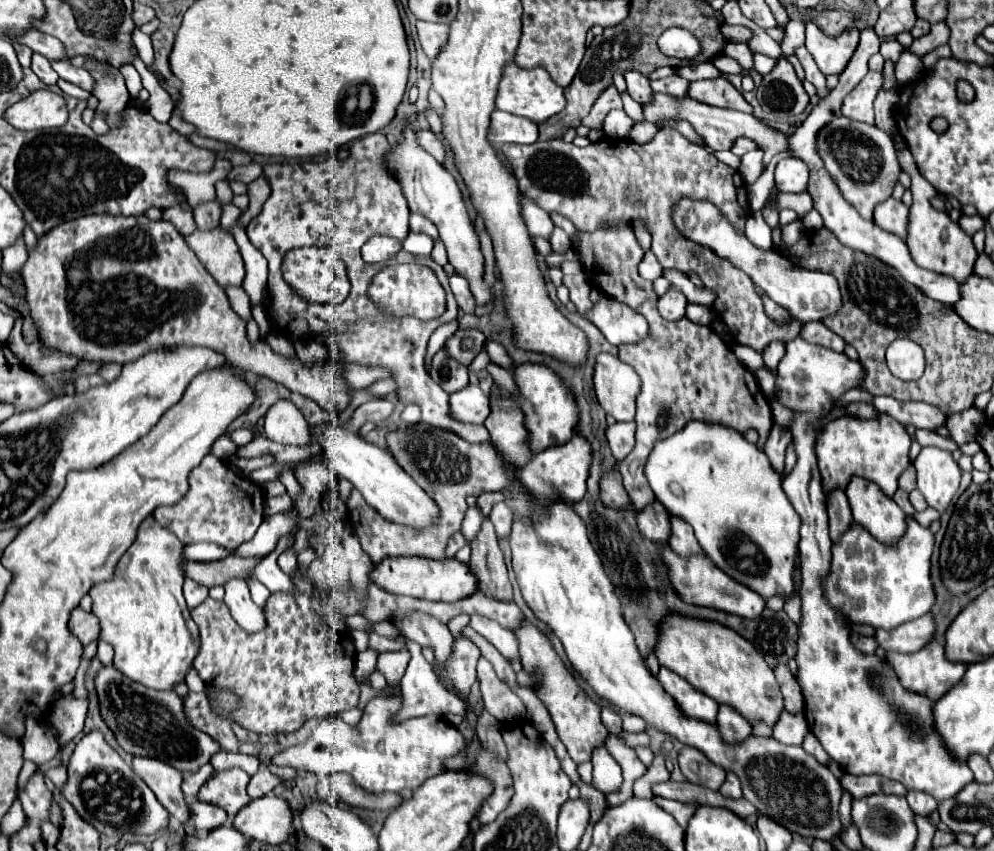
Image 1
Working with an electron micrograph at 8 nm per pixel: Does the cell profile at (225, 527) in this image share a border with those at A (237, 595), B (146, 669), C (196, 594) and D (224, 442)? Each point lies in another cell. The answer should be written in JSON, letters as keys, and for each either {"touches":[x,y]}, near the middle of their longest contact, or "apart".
{"A":"apart","B":{"touches":[168,529]},"C":"apart","D":{"touches":[216,456]}}

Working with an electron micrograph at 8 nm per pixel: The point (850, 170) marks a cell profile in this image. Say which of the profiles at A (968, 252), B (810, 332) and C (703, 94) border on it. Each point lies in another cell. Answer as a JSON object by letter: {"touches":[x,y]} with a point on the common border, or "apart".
{"A":{"touches":[898,162]},"B":"apart","C":"apart"}

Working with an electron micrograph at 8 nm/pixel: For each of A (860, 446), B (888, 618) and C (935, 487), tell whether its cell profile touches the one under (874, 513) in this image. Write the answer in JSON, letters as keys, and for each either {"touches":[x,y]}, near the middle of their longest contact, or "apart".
{"A":{"touches":[871,481]},"B":{"touches":[879,540]},"C":"apart"}

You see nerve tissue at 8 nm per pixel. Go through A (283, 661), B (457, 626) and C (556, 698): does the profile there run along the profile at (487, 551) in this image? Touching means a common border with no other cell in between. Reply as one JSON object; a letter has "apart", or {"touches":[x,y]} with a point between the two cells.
{"A":{"touches":[493,597]},"B":"apart","C":"apart"}

